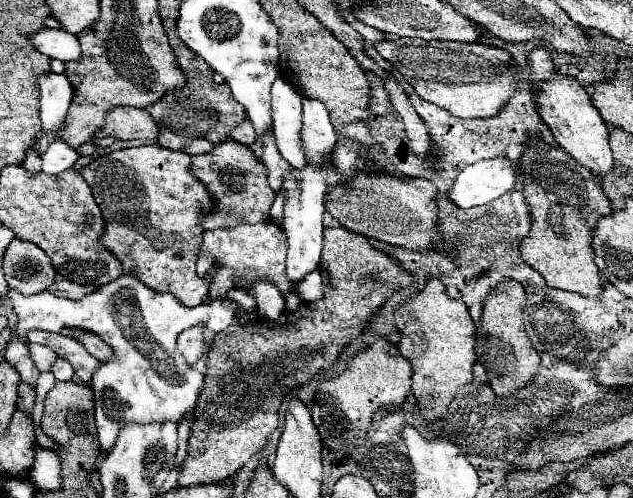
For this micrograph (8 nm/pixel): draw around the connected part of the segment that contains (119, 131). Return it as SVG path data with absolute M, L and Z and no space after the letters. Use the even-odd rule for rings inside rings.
M124 106L124 108L114 108L106 116L104 126L94 134L94 138L106 138L106 136L114 136L118 140L134 140L134 138L156 140L158 126L144 108Z

